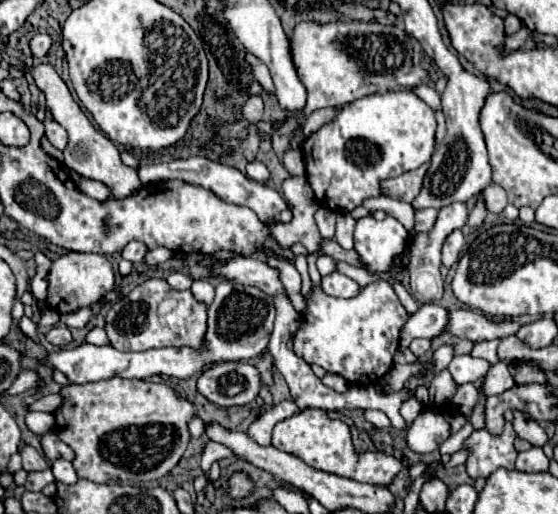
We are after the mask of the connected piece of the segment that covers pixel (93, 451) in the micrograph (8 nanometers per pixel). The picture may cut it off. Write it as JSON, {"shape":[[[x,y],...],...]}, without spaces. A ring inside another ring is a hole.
{"shape":[[[114,377],[114,379],[98,381],[98,383],[68,385],[60,393],[66,401],[54,413],[56,415],[54,431],[68,447],[72,447],[76,455],[72,464],[78,477],[90,479],[94,483],[116,483],[116,481],[126,483],[126,481],[162,479],[182,459],[190,443],[188,423],[198,415],[196,405],[190,399],[180,397],[166,383]]]}

